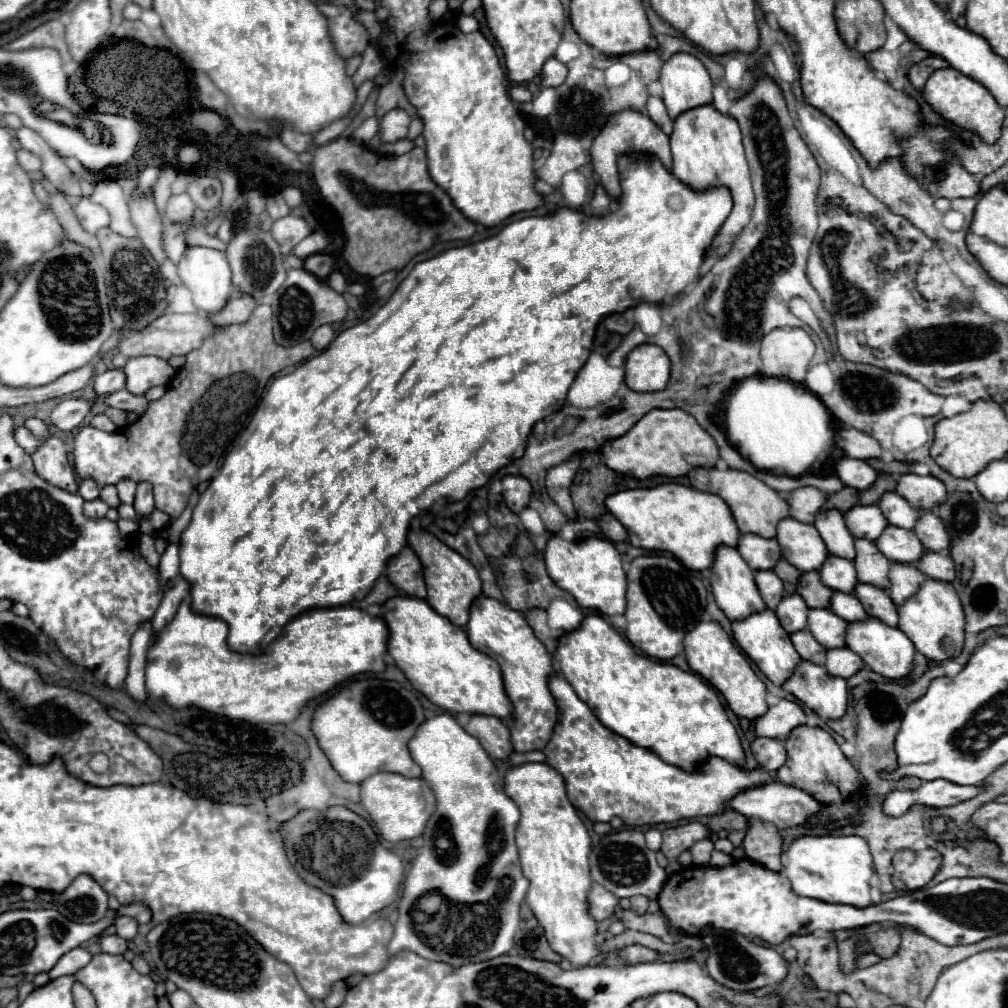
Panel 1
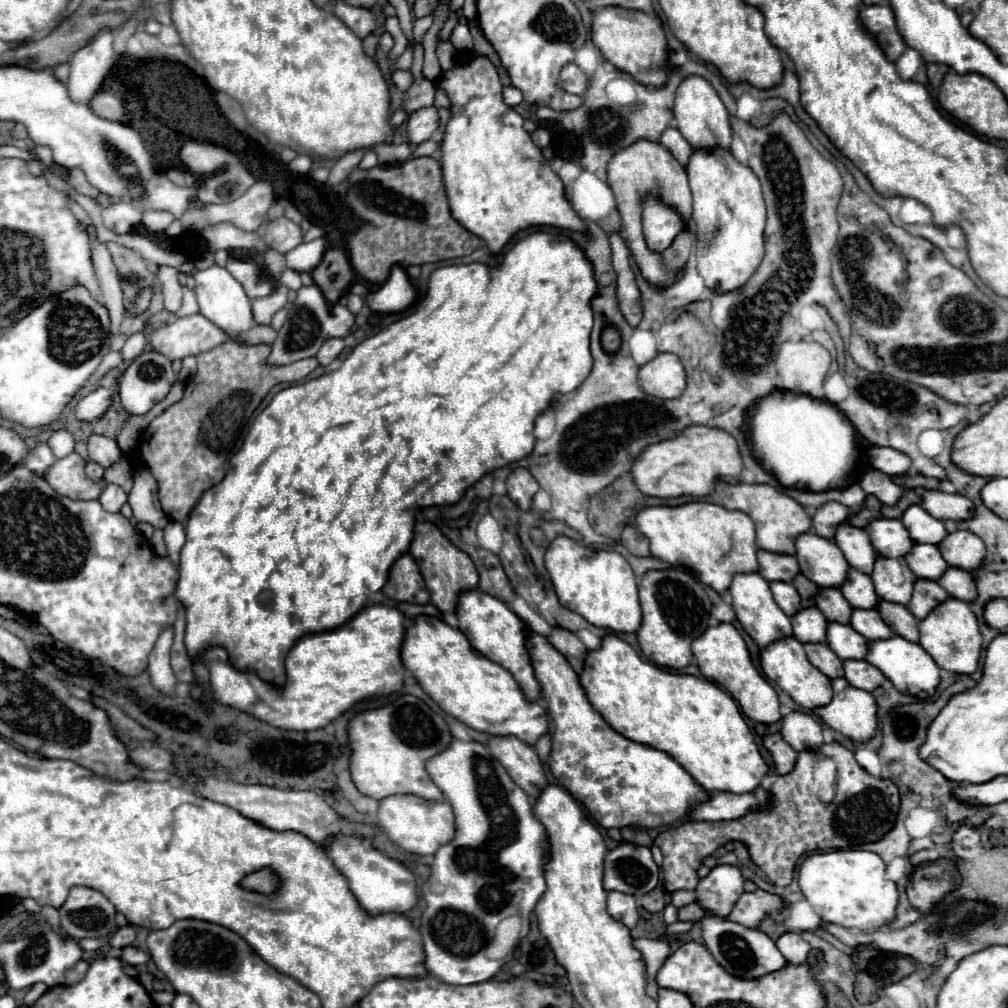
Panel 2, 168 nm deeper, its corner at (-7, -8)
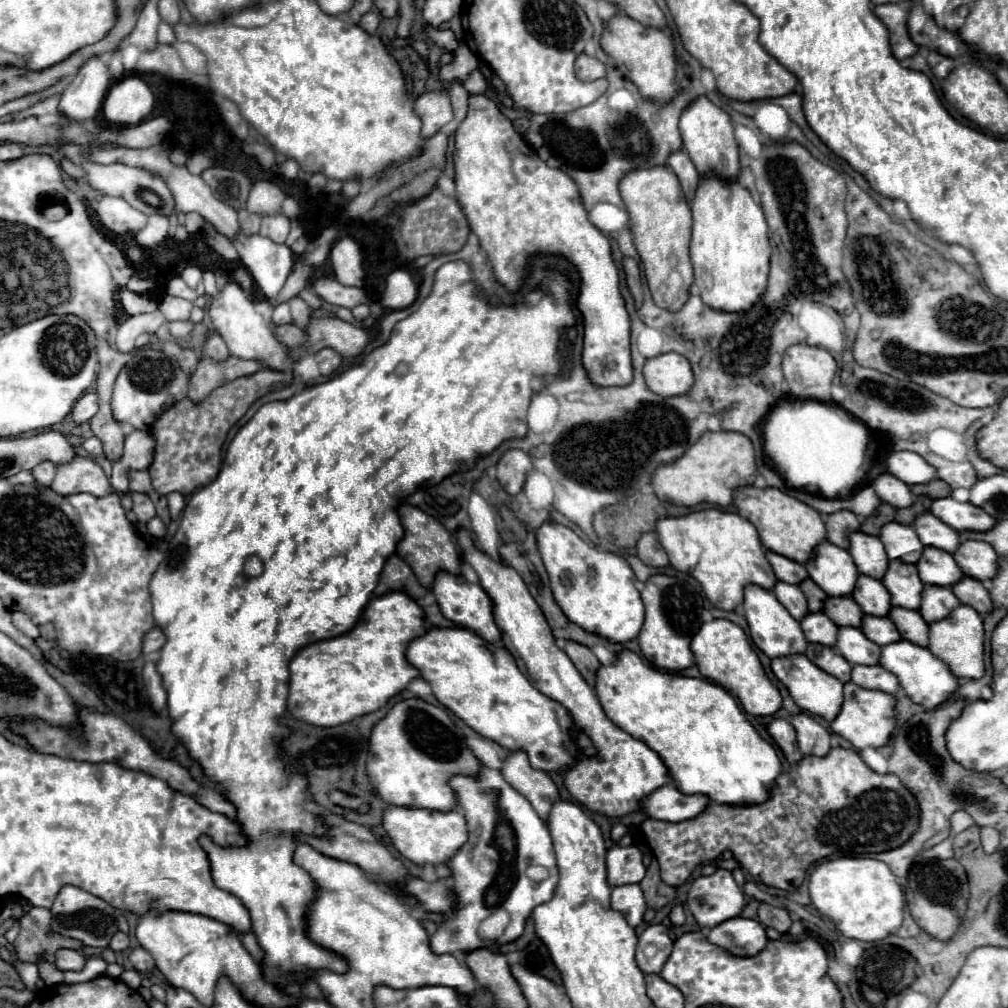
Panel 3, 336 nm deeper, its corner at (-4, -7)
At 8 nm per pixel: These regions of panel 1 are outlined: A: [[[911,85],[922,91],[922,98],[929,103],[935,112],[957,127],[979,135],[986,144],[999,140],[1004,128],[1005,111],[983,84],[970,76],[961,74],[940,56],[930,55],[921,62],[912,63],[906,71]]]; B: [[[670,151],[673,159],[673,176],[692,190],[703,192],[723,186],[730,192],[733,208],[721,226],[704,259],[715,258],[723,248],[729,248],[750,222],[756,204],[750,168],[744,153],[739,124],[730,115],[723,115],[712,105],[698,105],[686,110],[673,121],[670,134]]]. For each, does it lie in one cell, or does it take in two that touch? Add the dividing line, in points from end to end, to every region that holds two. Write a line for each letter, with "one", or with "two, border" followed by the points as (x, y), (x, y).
A: two, border (948, 67), (937, 69), (926, 80), (922, 90)
B: one

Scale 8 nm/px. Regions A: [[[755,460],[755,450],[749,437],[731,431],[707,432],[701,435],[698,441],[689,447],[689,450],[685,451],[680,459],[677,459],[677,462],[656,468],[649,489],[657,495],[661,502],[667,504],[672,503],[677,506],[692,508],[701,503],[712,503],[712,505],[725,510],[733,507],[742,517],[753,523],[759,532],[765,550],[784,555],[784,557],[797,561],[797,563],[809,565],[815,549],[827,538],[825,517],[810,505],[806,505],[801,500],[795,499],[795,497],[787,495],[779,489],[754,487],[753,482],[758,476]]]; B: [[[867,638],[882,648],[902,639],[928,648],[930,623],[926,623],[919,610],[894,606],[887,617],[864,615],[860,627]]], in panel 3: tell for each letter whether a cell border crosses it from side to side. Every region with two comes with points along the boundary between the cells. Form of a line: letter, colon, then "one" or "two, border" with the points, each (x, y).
A: two, border (752, 486), (750, 484), (739, 486), (733, 492), (732, 506)
B: two, border (887, 616), (895, 624), (902, 638)

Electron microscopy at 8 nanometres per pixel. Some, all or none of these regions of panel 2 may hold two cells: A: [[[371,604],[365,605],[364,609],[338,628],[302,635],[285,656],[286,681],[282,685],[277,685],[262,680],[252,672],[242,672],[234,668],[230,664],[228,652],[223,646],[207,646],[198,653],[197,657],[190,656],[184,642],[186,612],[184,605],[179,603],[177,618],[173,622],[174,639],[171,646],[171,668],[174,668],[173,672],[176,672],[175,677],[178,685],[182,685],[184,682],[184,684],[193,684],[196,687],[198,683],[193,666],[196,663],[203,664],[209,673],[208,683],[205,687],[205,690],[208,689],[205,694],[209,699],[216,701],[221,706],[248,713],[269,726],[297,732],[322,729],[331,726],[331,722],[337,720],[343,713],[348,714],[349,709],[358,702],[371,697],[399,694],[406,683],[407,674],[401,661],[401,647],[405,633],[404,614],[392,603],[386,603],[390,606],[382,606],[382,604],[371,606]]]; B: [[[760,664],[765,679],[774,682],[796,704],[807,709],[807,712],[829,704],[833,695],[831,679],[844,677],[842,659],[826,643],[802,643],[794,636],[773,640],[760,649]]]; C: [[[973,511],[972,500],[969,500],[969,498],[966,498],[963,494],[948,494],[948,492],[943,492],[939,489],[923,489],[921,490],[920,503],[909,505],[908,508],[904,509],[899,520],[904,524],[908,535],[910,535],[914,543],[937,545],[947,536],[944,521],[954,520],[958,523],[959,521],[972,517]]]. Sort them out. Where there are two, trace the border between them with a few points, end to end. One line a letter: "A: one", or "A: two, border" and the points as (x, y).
A: one
B: two, border (803, 643), (802, 646), (807, 658), (830, 679)
C: two, border (918, 504), (931, 514), (943, 521)

